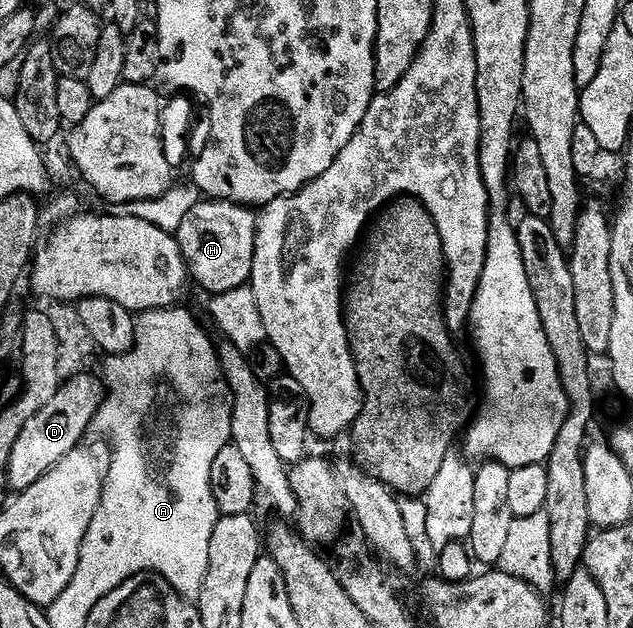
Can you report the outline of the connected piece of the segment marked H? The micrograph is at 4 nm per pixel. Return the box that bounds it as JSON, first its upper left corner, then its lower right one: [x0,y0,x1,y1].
[175,200,258,296]

